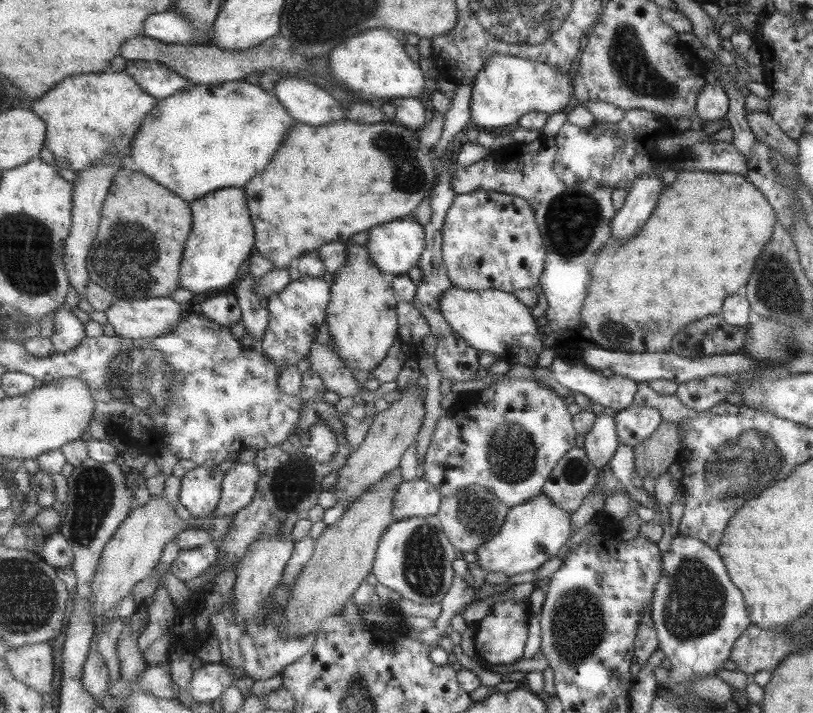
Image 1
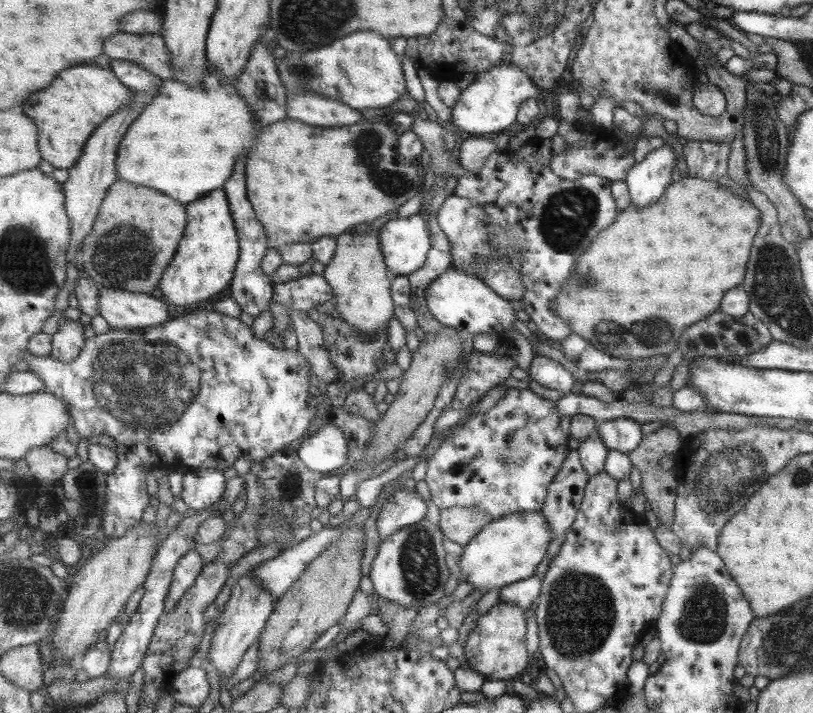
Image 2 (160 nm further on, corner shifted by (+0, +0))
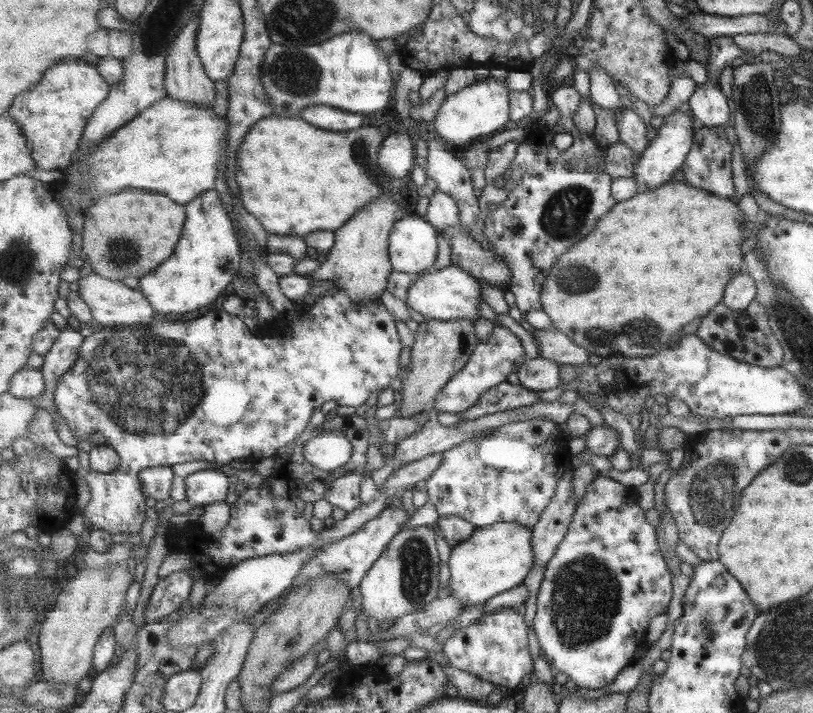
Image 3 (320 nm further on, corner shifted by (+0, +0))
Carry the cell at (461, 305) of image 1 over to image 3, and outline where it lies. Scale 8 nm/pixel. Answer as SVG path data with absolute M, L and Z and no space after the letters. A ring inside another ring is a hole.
M450 264L438 271L423 273L408 290L408 305L419 312L426 320L435 319L447 322L448 320L473 319L475 322L480 316L481 286L479 281L460 266Z

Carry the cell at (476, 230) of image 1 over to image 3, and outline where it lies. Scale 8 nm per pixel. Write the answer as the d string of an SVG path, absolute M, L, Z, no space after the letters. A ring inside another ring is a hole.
M439 189L432 192L426 217L441 232L449 227L461 227L457 201Z

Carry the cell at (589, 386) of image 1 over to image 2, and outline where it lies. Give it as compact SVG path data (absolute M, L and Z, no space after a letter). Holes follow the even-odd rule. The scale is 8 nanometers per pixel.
M545 356L535 357L530 366L530 377L553 392L559 390L565 394L573 390L577 383L569 370L565 370L559 362Z

